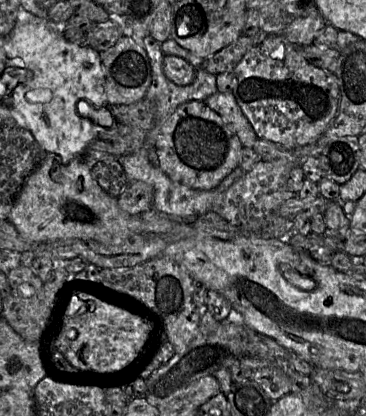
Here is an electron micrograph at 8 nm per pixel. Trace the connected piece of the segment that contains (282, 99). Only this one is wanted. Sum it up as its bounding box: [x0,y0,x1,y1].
[233,33,339,150]

